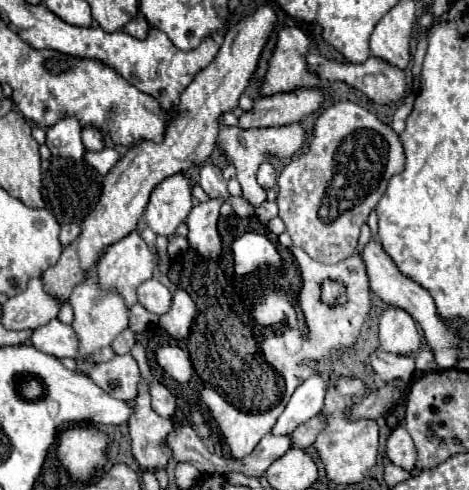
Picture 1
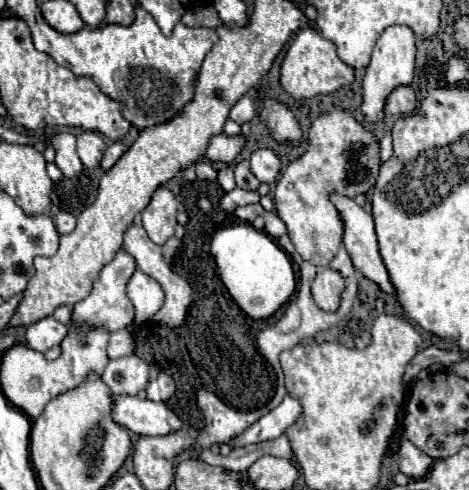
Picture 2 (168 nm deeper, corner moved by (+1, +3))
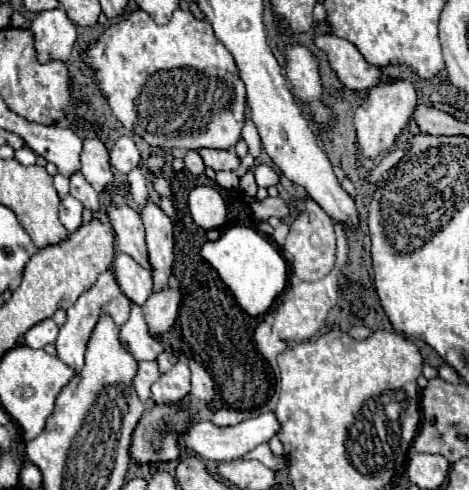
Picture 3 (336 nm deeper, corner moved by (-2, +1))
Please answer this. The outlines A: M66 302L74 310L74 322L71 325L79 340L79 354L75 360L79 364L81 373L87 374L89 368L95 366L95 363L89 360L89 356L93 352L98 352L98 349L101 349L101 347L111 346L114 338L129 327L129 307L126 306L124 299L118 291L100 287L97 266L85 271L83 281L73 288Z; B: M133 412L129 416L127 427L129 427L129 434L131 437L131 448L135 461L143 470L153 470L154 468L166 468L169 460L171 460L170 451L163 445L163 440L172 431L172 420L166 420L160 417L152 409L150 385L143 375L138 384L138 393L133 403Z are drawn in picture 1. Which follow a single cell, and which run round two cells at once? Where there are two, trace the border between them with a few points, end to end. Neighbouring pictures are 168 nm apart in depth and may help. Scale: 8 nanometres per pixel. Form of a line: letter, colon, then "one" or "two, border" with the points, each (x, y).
A: one
B: one

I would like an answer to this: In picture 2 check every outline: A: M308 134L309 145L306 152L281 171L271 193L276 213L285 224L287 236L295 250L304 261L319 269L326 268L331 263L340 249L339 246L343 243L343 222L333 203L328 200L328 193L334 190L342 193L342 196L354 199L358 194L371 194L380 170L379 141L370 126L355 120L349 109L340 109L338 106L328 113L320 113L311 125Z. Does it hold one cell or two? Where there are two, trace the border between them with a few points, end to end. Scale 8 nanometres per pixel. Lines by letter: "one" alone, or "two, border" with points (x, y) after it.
A: one

